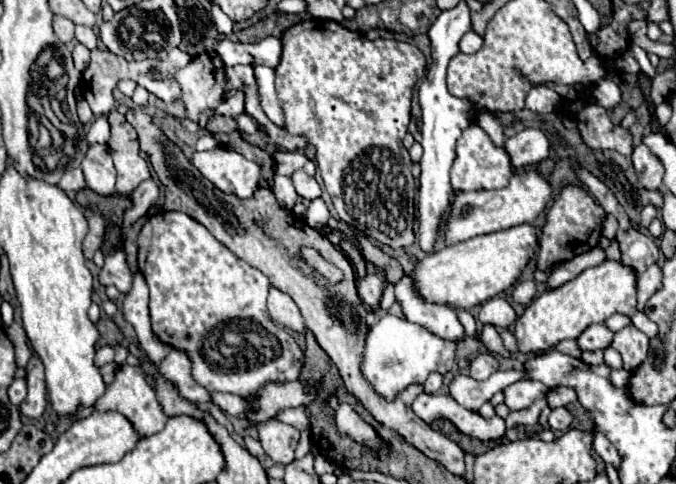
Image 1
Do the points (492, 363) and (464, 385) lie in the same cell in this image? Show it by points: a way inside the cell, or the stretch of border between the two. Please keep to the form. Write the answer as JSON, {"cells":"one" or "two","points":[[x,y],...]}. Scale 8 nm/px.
{"cells":"two","points":[[467,372],[470,375],[470,378],[482,381],[487,380],[492,374],[495,374],[499,370]]}

